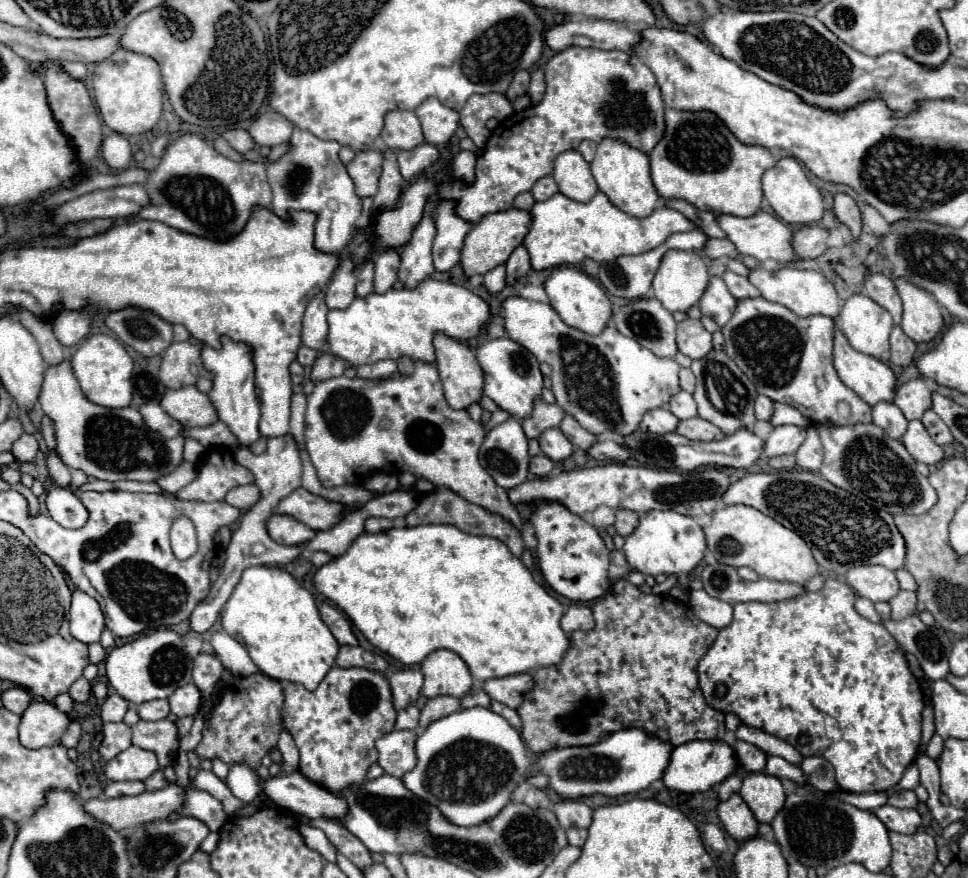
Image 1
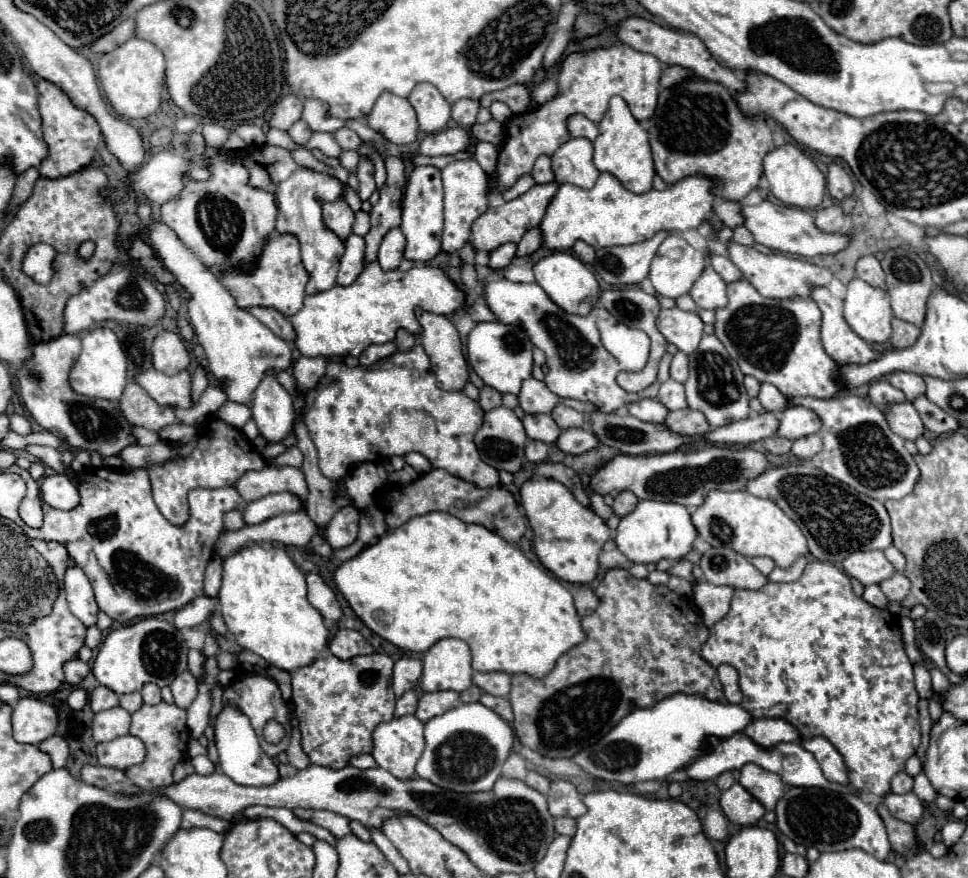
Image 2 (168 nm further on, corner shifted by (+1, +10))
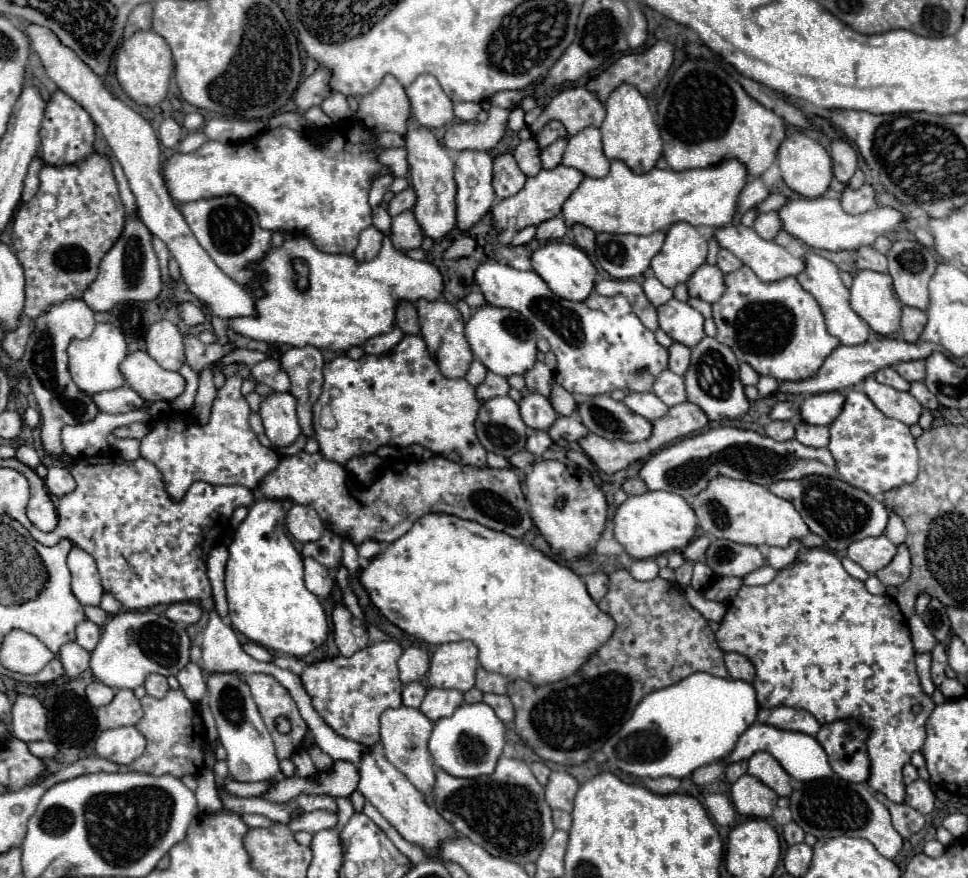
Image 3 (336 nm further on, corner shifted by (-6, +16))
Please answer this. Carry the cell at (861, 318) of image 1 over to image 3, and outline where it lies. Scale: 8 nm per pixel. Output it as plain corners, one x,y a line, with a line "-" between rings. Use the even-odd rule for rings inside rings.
858,270
850,288
850,306
882,336
890,336
900,328
902,302
894,292
890,274

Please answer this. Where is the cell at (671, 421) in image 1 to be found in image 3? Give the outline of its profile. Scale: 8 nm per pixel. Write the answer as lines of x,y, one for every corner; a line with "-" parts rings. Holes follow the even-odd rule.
632,392
624,398
624,404
650,422
662,418
668,412
668,406
662,404
662,400
658,400
658,396
654,396
652,392

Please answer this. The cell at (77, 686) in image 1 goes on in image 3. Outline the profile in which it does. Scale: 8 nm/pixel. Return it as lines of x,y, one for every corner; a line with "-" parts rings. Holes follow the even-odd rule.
66,642
66,644
58,650
56,658
62,662
66,676
74,678
74,676
80,676
80,674
88,668
90,654
88,654
82,646
78,646
76,642

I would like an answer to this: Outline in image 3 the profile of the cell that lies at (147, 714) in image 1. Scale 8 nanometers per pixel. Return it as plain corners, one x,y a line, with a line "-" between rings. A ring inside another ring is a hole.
150,674
150,676
146,678
146,684
144,684
144,686
146,686
148,694
154,696
154,698
162,698
162,696
166,696
166,692
170,690
166,678
160,676
160,674

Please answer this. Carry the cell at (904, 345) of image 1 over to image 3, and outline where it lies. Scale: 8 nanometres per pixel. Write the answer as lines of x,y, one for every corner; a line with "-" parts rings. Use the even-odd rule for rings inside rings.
910,306
902,308
902,328
900,330
902,330
902,338
906,342
918,340
924,326
926,326
926,312
924,310
910,308

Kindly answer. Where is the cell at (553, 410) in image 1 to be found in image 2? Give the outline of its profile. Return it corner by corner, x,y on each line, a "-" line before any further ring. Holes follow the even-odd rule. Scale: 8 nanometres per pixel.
529,378
523,382
523,388
519,392
519,406
523,408
525,414
551,414
551,410
557,404
565,404
579,412
593,412
593,408
595,408
595,406
579,402
579,400
561,398
555,392
547,390
547,386
535,378

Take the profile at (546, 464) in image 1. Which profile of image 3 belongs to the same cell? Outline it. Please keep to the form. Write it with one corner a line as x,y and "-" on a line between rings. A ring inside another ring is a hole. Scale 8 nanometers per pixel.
530,430
528,432
528,440
526,440
526,450
534,456
542,456
544,450
548,450
554,442
550,440
548,432
544,430

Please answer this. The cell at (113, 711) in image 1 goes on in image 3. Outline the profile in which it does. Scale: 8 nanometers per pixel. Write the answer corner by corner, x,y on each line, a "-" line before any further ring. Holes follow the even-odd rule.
94,680
94,682
90,682
90,684
86,686
86,696
88,696
88,702
98,708
98,706
110,704
110,700
114,698
114,690
112,690
110,686

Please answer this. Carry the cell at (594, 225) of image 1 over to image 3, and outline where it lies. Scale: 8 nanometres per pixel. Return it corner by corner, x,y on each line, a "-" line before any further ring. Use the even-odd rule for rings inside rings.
734,158
722,160
720,164
714,164
708,168
692,168
692,170
682,170
682,172
674,172
670,168
666,170
652,168
646,174
634,174
622,160
612,160
612,168
608,176
584,178
578,190
570,196
570,200
566,200
562,208
562,218
566,220
566,224
576,224
576,222
586,224
594,232
622,232
622,234
642,234
642,236
654,234
658,230
666,230
670,228
670,224
678,220
686,220
692,226
720,228
732,222
738,196
742,188
746,186
746,178
748,178
746,166

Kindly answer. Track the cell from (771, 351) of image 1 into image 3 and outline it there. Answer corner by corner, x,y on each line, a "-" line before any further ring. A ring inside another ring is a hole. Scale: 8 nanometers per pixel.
742,266
724,276
726,290
718,302
712,304
712,318
716,324
716,340
732,348
740,362
750,364
760,376
772,376
776,380
804,380
814,376
826,356
840,346
840,340
826,330
824,314
818,302
798,284
794,276
782,278
778,282
762,282
748,268

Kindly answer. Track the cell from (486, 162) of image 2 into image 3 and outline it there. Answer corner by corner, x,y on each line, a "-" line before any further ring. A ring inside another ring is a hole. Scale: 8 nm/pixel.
512,154
494,158
494,192
498,198
510,198
522,190
526,182
524,172
518,168

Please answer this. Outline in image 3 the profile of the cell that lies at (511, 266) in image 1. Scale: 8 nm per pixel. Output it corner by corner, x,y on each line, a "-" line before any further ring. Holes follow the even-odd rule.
554,218
554,220
546,220
538,226
536,238
538,240
560,240
566,232
568,232
568,226
566,226
564,218

